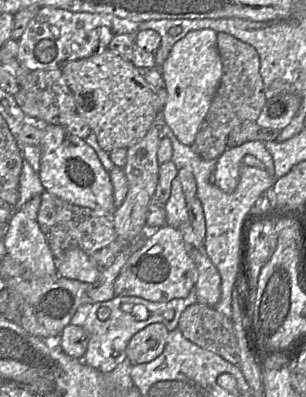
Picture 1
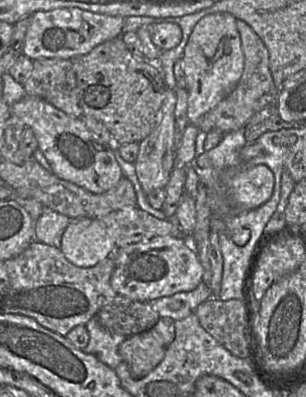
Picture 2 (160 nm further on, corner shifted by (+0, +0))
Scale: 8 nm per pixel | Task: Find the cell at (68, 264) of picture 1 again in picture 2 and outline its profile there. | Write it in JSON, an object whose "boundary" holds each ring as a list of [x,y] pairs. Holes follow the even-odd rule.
{"boundary":[[[80,218],[67,225],[59,249],[69,262],[86,268],[111,257],[116,246],[100,219]]]}

